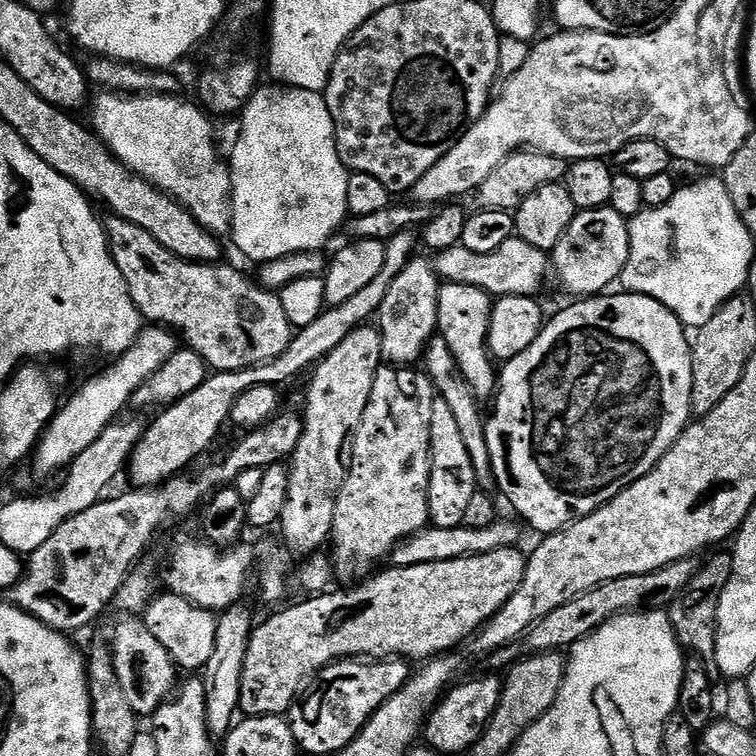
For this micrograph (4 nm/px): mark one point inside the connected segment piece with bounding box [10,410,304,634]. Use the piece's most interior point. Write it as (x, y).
(68, 581)

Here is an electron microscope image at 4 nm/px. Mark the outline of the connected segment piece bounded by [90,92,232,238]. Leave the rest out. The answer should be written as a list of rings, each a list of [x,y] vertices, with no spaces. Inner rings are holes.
[[[104,92],[91,101],[90,128],[130,171],[173,196],[207,232],[217,238],[227,237],[232,230],[232,173],[216,153],[213,121],[195,103],[187,104],[178,97]]]

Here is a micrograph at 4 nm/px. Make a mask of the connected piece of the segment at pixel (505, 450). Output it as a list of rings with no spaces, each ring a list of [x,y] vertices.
[[[623,290],[617,292],[617,296],[597,294],[572,302],[569,308],[562,309],[553,320],[551,317],[545,323],[538,338],[534,338],[534,346],[530,346],[530,350],[522,350],[518,358],[507,361],[498,372],[498,387],[494,403],[491,405],[492,416],[490,412],[486,420],[486,446],[490,446],[494,484],[497,489],[500,487],[501,494],[512,503],[513,510],[517,512],[515,515],[525,525],[528,523],[534,531],[540,532],[539,534],[560,532],[563,528],[570,527],[575,520],[594,514],[604,504],[608,504],[618,494],[622,494],[622,490],[638,482],[638,478],[645,476],[667,454],[670,446],[674,446],[674,442],[683,434],[694,416],[692,345],[689,333],[679,318],[666,306],[662,306],[662,302],[637,292]]]

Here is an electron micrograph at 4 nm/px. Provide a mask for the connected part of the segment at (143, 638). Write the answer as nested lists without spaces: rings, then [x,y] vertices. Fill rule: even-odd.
[[[124,618],[112,632],[110,647],[112,661],[116,663],[116,673],[122,682],[122,694],[126,694],[126,702],[130,702],[137,717],[151,718],[177,691],[176,663],[172,661],[166,648],[154,638],[154,634],[150,634],[140,618]]]

